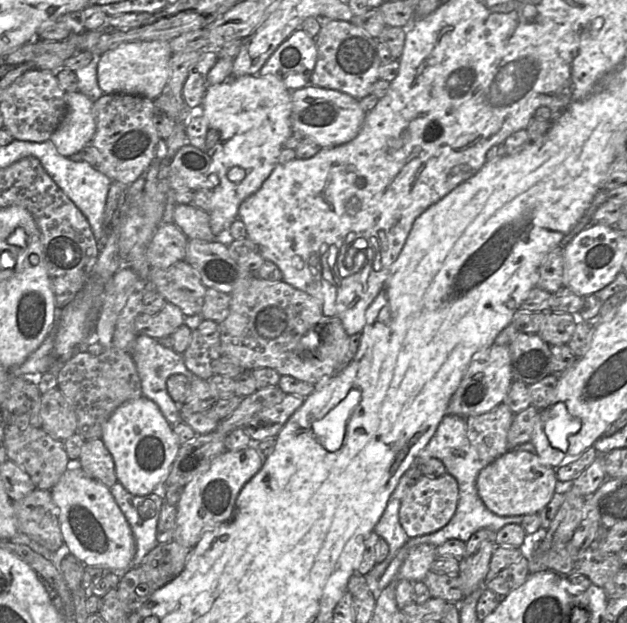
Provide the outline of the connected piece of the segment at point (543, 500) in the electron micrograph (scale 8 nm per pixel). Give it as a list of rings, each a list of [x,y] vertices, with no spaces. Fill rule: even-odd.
[[[509,450],[485,466],[476,480],[477,492],[484,505],[501,517],[539,513],[555,493],[556,469],[540,462],[536,452]]]

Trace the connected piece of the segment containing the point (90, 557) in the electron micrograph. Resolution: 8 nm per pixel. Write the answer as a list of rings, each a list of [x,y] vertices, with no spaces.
[[[75,465],[63,473],[50,492],[59,508],[61,534],[70,554],[86,566],[96,566],[111,572],[123,573],[130,568],[135,541],[110,488],[89,477]]]

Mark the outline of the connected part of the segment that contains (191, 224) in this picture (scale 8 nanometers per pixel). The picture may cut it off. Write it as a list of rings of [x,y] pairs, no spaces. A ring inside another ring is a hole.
[[[176,204],[173,222],[188,239],[207,242],[218,239],[212,232],[209,213],[193,204]]]

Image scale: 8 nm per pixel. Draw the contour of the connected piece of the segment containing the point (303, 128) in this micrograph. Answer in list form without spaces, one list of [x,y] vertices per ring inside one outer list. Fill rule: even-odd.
[[[308,84],[291,91],[291,127],[313,139],[321,148],[335,147],[353,140],[360,132],[366,112],[359,100],[347,93]]]

